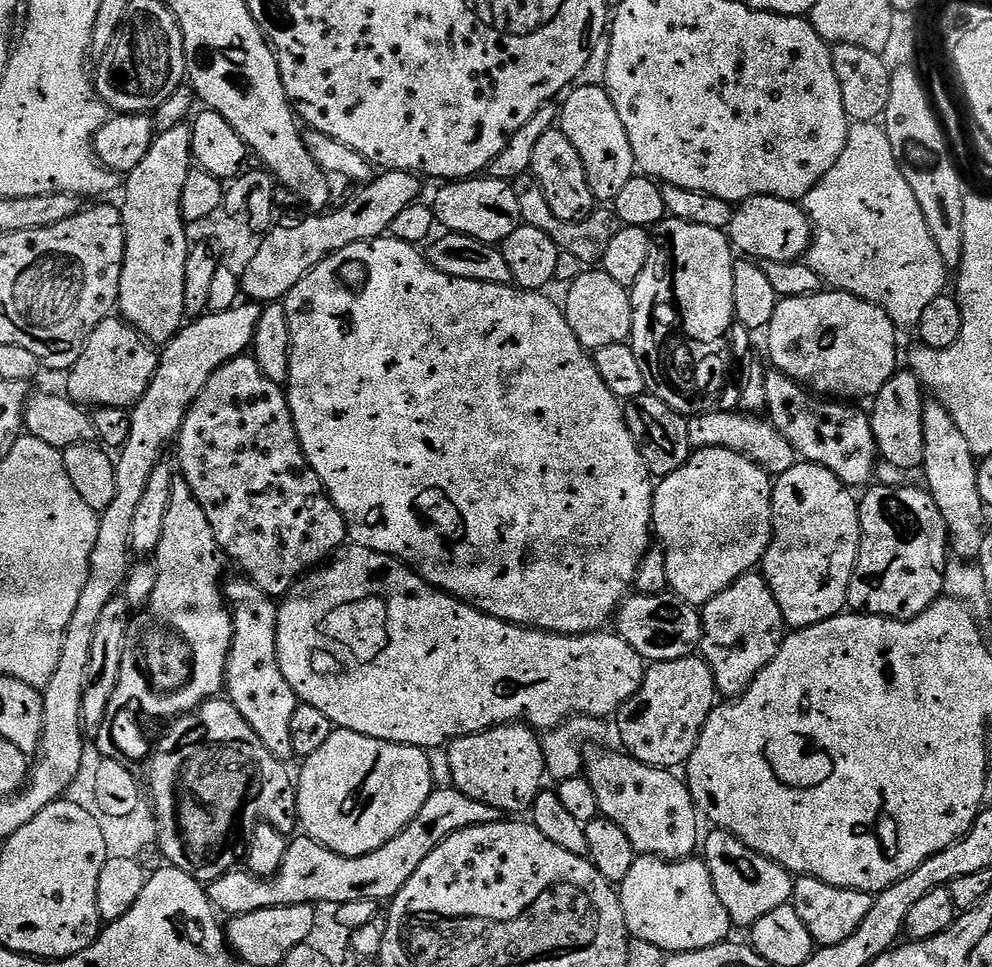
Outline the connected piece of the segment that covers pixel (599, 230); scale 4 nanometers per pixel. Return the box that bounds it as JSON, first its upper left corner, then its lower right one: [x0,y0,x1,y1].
[511,175,622,266]

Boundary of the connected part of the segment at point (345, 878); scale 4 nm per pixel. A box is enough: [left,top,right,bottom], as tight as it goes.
[207,786,505,918]

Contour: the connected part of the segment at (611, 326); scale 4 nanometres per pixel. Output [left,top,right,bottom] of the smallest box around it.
[562,270,632,350]

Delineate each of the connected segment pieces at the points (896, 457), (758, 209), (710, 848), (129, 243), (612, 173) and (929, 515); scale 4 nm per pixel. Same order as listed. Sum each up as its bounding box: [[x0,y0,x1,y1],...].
[[870,370,926,470],[726,196,812,263],[702,830,793,926],[118,123,194,346],[558,84,638,202],[847,486,950,620]]

